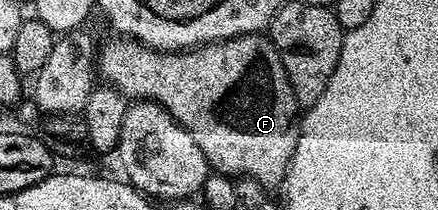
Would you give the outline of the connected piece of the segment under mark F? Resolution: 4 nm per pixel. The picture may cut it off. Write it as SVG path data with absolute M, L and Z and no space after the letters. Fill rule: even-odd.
M259 32L256 34L241 34L240 36L236 36L235 38L226 38L223 42L208 42L205 46L195 46L189 50L180 50L177 52L167 52L165 50L154 50L150 46L144 46L140 42L135 42L134 39L128 38L125 36L114 36L111 37L111 42L107 44L106 47L103 48L102 51L97 51L96 54L96 70L99 74L102 73L103 83L109 84L113 89L116 89L121 92L122 97L127 100L145 100L150 104L157 104L162 107L163 110L169 112L169 114L179 122L186 130L190 131L193 134L194 139L196 140L196 144L200 144L200 152L204 152L204 156L206 157L207 162L210 163L211 171L224 174L227 176L233 176L235 179L239 178L250 178L253 182L259 182L262 186L267 188L273 188L273 186L281 187L286 180L286 173L288 172L288 168L290 167L290 161L292 160L292 156L296 152L296 144L298 143L298 131L300 129L300 107L298 105L298 101L296 100L296 96L292 92L292 84L288 80L288 76L284 72L284 64L280 60L280 52L278 49L274 47L273 42L270 41L269 37L265 33Z

